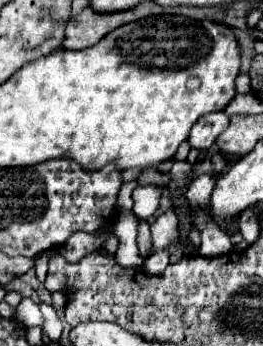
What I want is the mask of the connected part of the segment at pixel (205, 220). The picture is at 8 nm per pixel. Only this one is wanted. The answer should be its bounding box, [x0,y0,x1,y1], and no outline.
[195,217,229,257]

